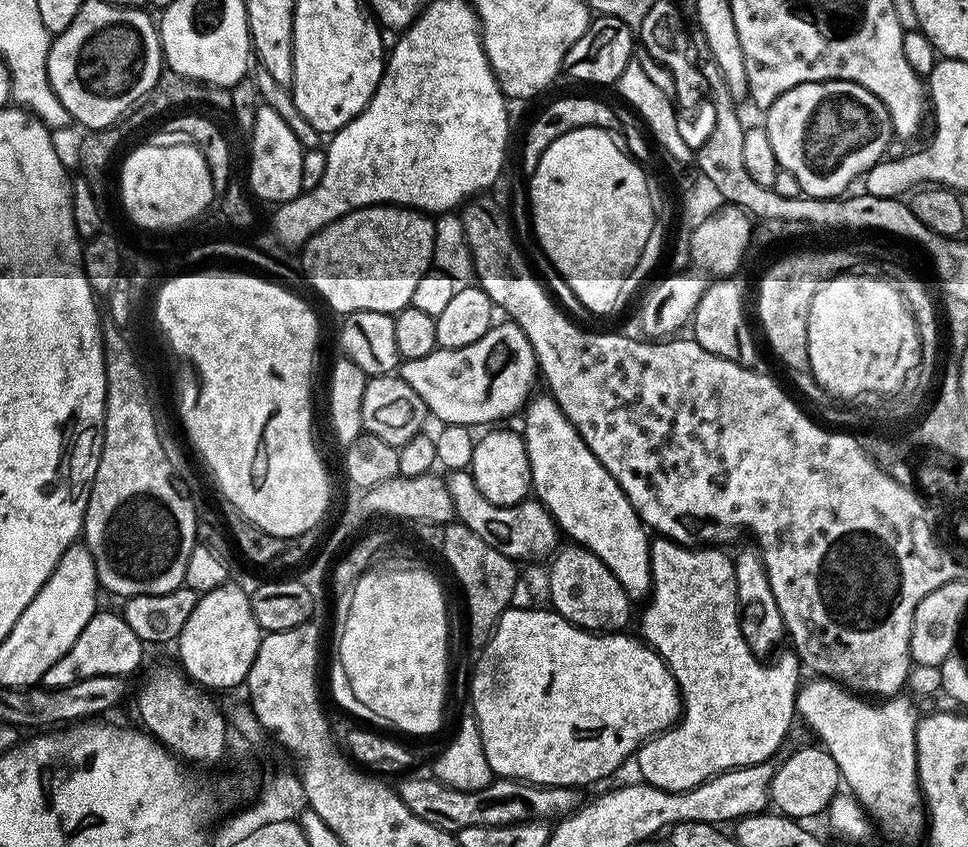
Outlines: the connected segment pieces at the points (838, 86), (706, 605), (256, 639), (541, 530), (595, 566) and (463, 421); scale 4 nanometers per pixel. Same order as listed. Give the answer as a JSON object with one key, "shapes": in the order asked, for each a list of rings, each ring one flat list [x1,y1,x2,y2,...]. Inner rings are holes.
{"shapes":[[[823,80,822,82,806,82,802,86,794,86,794,90,786,90,786,94,782,94,774,103,766,110,768,116,762,120,762,127,766,130,766,134,770,134,770,147,774,149,774,158,780,163,783,171,789,172,800,185,804,196,813,196,816,200,830,200,840,198,849,191,848,187,852,183,859,181,861,177,867,174,872,167,880,160,885,159,888,143,894,140,892,123,890,122,890,114,886,110,886,106,882,106,882,102,878,102,878,98,874,98,874,94,870,94,870,90,866,90,866,86,858,86,858,82,846,82,845,80]],[[667,538,653,539,651,545,652,590,643,605,639,635,668,663,674,674,680,688,682,715,668,731,645,740,635,753,634,761,644,775,641,776,643,783,667,792,685,792,705,784,720,772,773,759,772,755,783,746,792,728,792,719,795,721,798,716,796,693,802,687,802,665,792,650,781,651,771,662,765,662,751,652,740,629,735,566,733,557,724,553,727,551,716,546,677,544]],[[229,582,197,599,194,614,190,614,190,622,186,622,178,641,178,664,189,680,205,690,241,687,248,679,250,666,254,666,261,639,262,629,254,618,251,595]],[[468,470,448,472,446,483,454,502,455,519,474,530,474,534,478,534,482,542,494,546,494,550,498,550,503,556,510,557,514,562,540,562,544,560,543,556,551,557,557,551,556,520,539,500,529,498,514,506,494,506,494,502,490,502,478,490,471,471]],[[583,546,561,547,551,557,547,565,549,576,548,600,551,607,562,618,566,618,578,628,597,634,616,634,628,624,630,601,623,586,614,578,614,574,595,556,589,548]],[[511,321,493,325,490,331,470,346,462,348,441,348,431,352,426,358,416,358,403,361,398,369,398,375,425,402,429,413,438,418,441,425,466,425,478,428,482,424,490,426,502,422,504,418,516,413,527,405,535,391,534,384,539,373,539,364,533,352,533,346,522,329]]]}

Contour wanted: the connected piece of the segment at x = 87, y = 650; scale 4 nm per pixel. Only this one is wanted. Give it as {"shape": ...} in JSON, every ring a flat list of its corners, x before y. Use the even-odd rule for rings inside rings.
{"shape":[[97,611,96,615,90,618,90,622,86,622,86,630,82,630,78,642,74,642,74,646,54,666,50,666,50,670,46,670,43,687,74,686,79,680,95,676,127,677,128,672,139,666,144,651,144,641,138,638,138,634,134,634,134,630,130,630,130,626,126,626,123,615,116,613,115,616,112,612]]}

